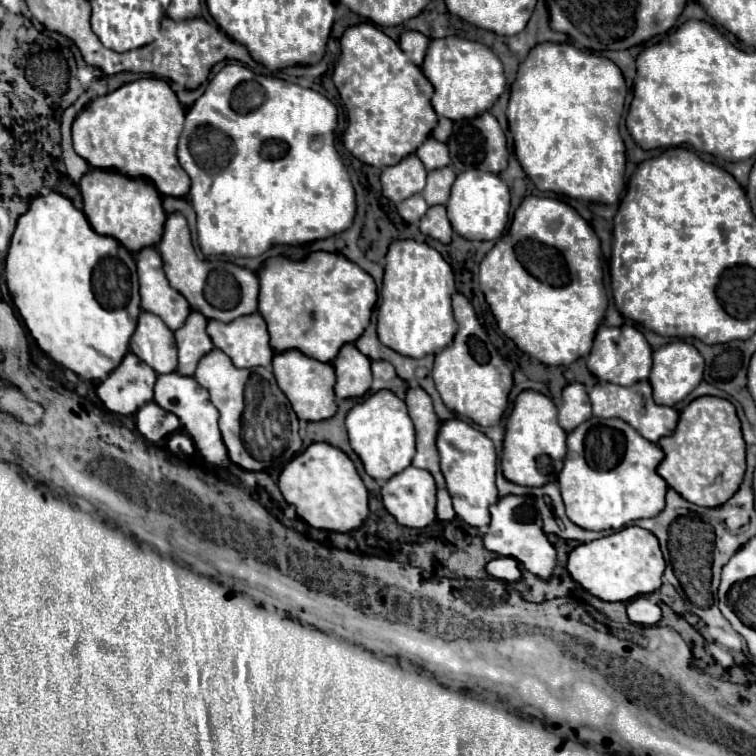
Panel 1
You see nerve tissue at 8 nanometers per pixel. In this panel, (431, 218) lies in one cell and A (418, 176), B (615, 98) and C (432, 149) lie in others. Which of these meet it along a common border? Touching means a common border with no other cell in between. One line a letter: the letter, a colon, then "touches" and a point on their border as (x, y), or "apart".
A: apart
B: apart
C: apart

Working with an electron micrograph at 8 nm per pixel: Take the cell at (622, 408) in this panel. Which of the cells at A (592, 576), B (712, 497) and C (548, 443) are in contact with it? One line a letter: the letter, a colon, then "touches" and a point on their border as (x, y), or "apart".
A: apart
B: touches (669, 434)
C: apart

